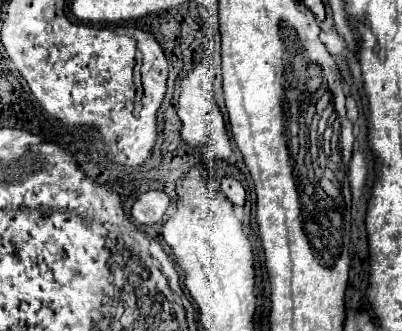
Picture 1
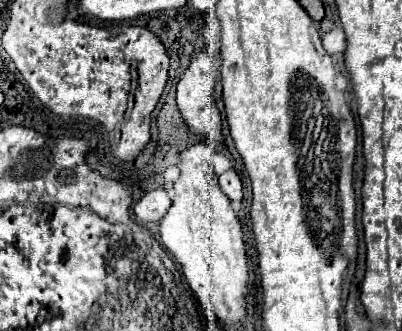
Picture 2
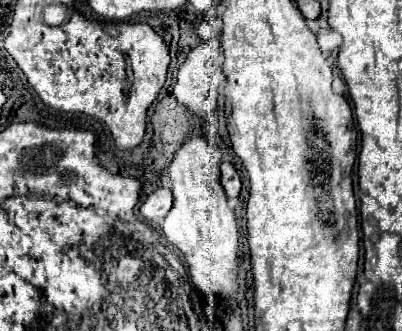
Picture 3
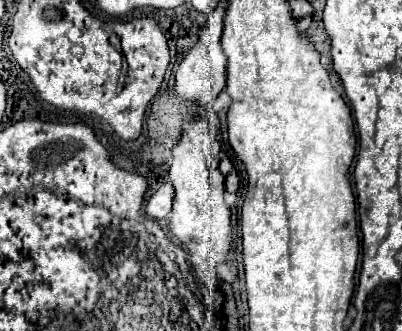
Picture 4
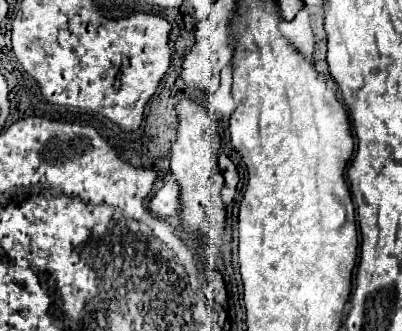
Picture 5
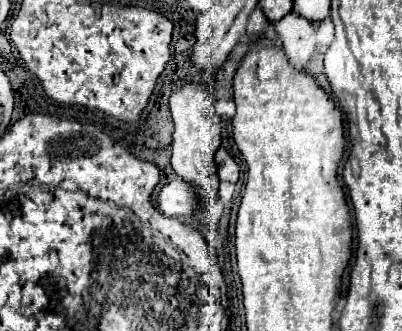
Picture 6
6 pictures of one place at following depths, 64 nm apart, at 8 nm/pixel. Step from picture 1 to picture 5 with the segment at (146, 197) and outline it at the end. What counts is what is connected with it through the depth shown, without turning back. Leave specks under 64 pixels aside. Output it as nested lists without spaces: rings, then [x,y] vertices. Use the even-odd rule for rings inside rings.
[[[168,180],[150,202],[150,212],[158,218],[178,218],[180,216],[180,186],[176,180]]]

